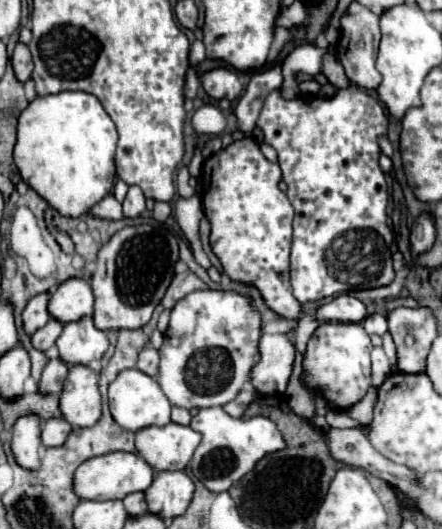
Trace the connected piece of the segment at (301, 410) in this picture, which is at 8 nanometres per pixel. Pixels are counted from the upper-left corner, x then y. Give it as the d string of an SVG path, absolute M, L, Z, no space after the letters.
M297 353L297 355L295 355L295 361L293 361L293 373L291 373L291 377L289 377L285 395L287 395L287 399L289 399L289 407L291 407L299 417L311 419L311 417L315 415L313 395L311 395L311 391L309 391L307 387L301 385L299 375L301 375L301 355Z

